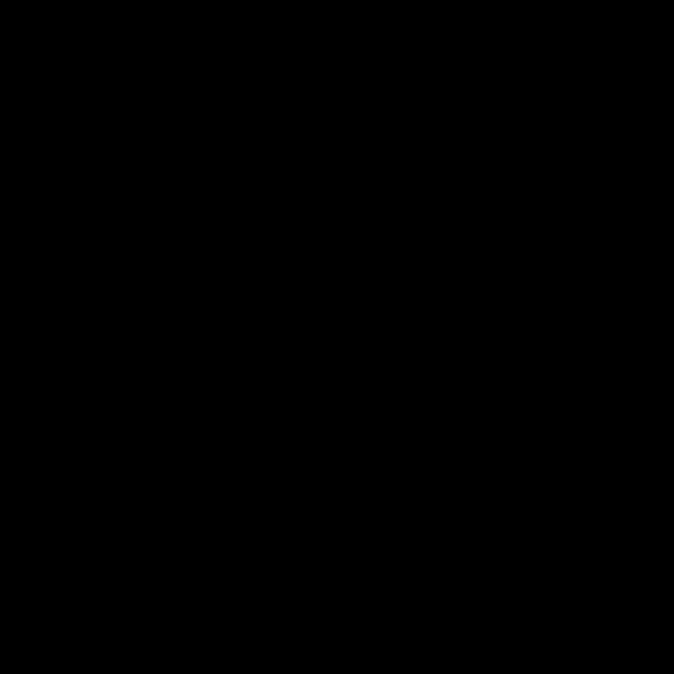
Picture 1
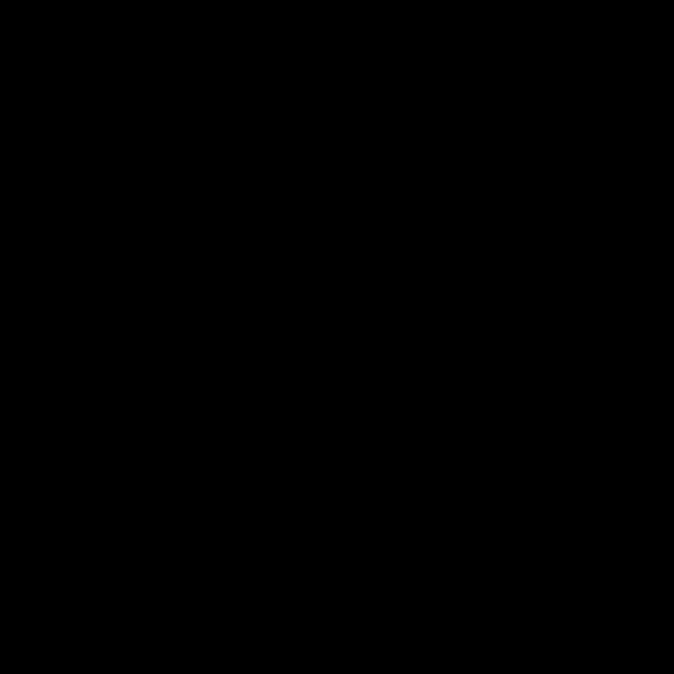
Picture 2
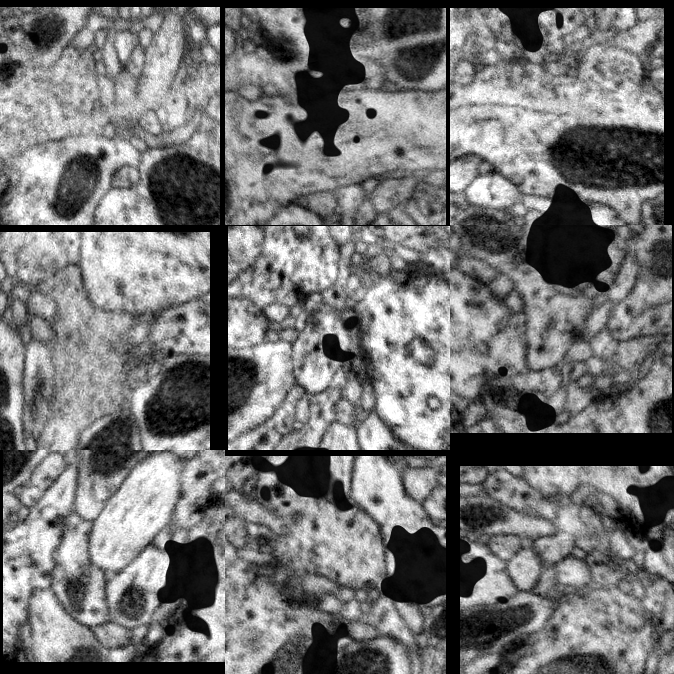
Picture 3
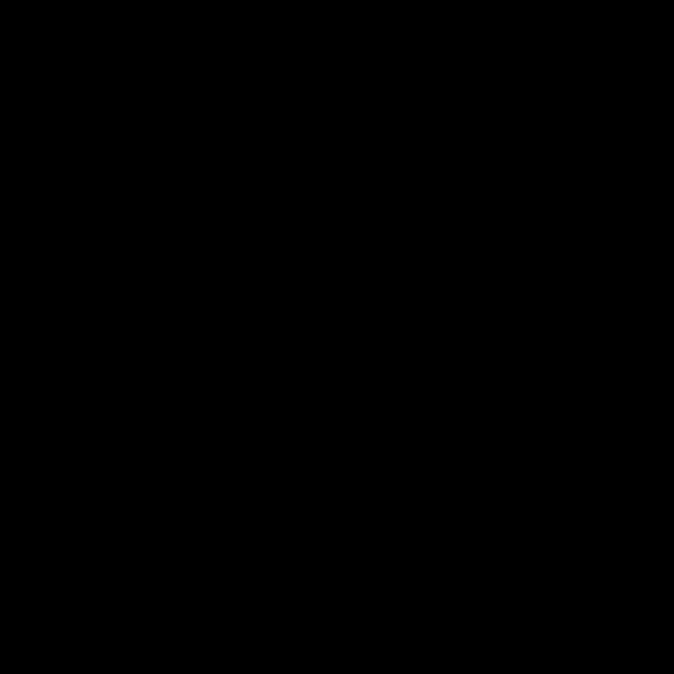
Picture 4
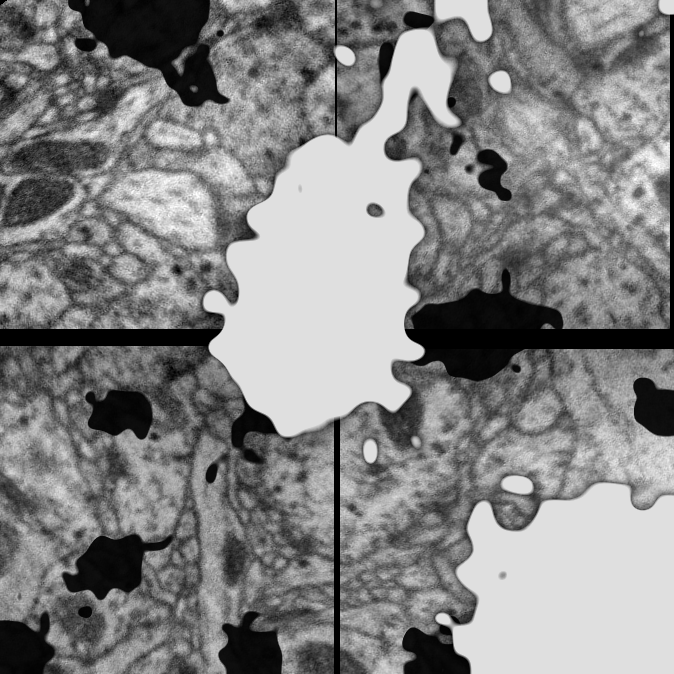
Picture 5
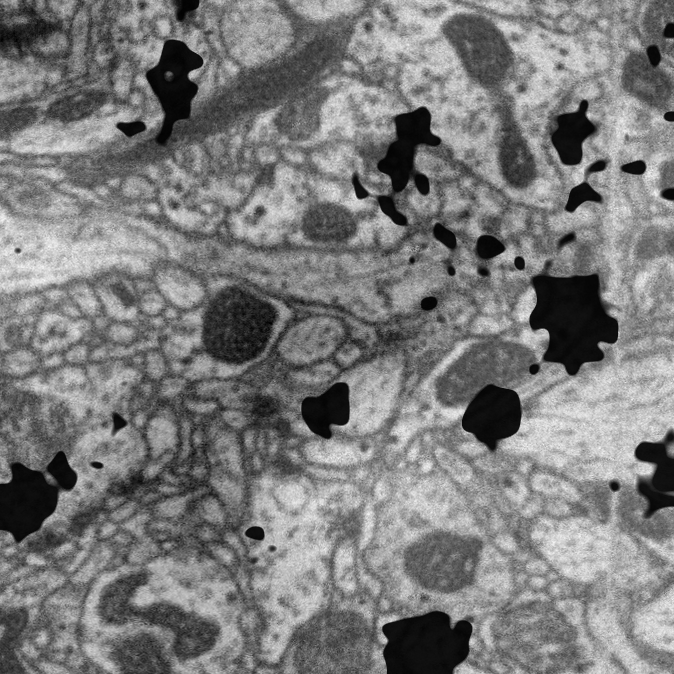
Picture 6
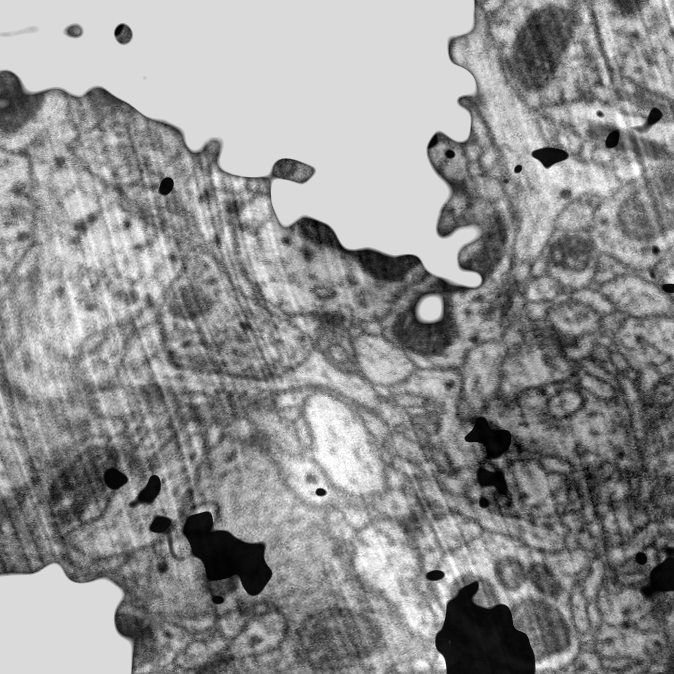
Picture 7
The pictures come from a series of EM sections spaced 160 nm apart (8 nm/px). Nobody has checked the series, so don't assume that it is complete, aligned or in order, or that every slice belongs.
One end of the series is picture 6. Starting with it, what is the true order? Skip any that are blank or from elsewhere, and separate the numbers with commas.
6, 7, 5, 3

